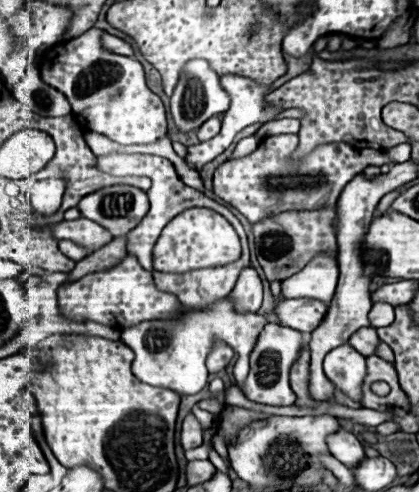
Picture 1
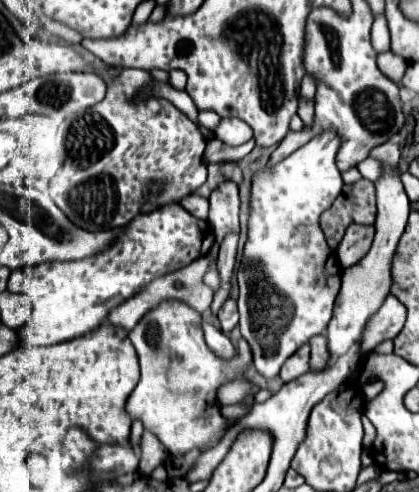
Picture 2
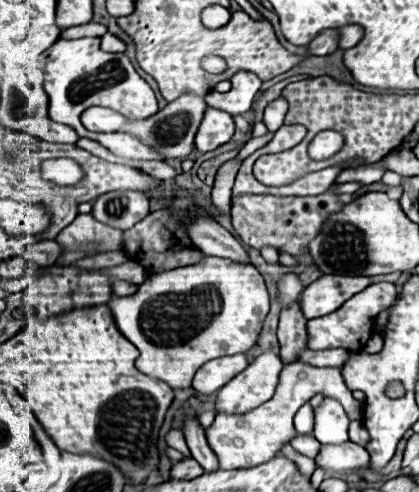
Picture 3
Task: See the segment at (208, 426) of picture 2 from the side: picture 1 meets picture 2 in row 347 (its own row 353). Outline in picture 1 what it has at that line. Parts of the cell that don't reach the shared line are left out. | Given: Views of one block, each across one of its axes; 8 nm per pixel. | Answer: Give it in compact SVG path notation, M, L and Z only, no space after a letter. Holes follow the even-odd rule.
M222 298L222 302L216 302L210 310L186 310L174 322L140 322L138 326L122 332L122 342L134 352L132 372L140 382L190 396L208 384L206 356L214 340L222 340L236 350L238 358L233 374L236 385L243 386L250 368L248 354L264 324L266 320L258 314L234 314L230 300Z

